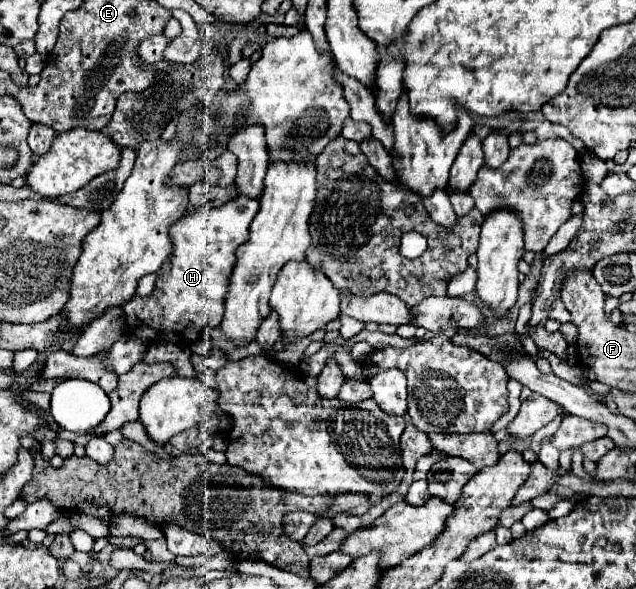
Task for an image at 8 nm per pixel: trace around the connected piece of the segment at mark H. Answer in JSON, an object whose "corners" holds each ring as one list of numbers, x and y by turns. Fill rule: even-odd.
{"corners":[[239,196,213,210,195,210,193,214,183,216,171,228,173,252,167,264,159,270,155,290,149,296,133,296,131,302,123,306,127,332,137,338,151,338,149,342,177,342,189,344,197,341,205,328,217,328,223,318,223,298,227,294,227,276,235,266,235,250,247,240,251,218,255,218,259,210,259,202,247,196]]}

